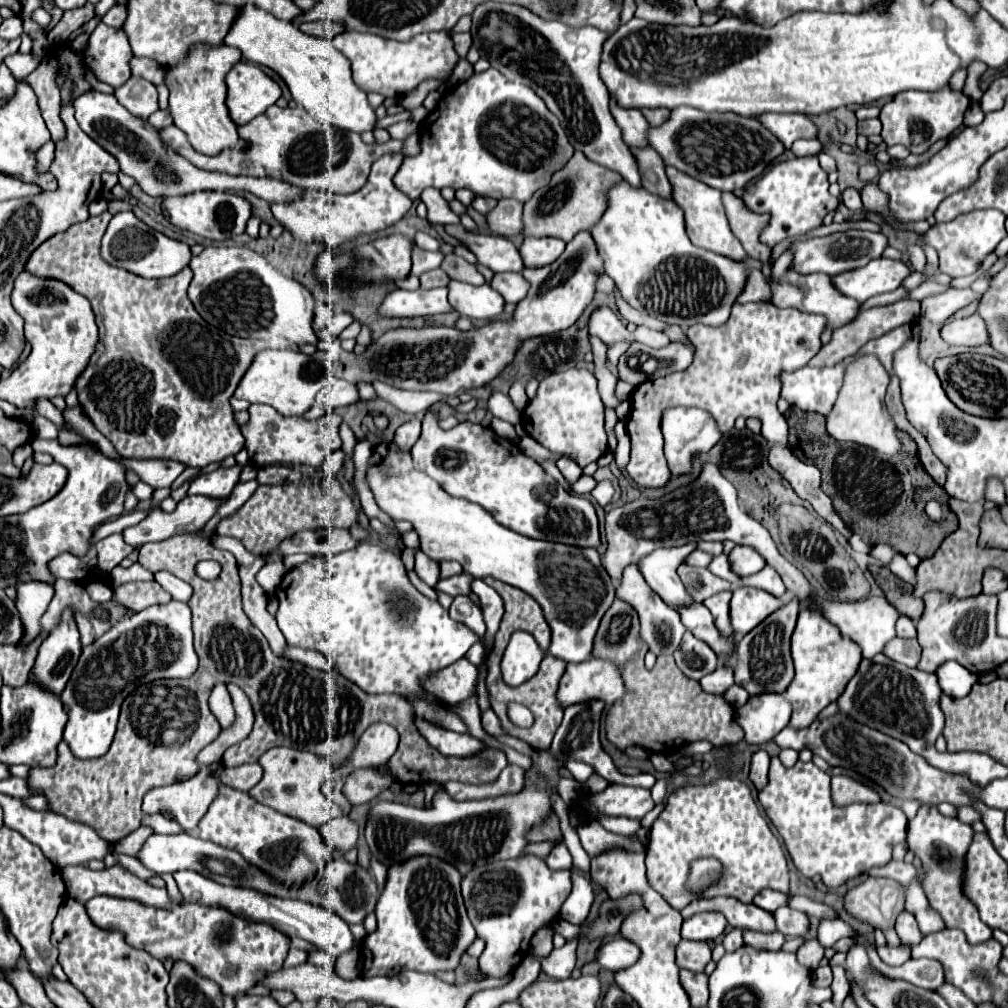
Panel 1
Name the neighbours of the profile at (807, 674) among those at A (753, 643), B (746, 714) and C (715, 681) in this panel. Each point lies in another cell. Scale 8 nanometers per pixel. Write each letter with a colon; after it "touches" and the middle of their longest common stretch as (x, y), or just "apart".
A: touches (790, 651)
B: touches (790, 707)
C: apart

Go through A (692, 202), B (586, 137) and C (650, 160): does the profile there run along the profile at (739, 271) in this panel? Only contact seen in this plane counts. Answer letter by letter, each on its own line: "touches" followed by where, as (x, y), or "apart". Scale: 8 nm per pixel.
A: touches (702, 246)
B: touches (631, 184)
C: touches (656, 194)

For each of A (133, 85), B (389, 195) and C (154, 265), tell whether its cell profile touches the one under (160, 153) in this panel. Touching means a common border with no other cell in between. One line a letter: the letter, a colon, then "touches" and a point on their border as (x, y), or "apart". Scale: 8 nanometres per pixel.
A: touches (127, 109)
B: touches (290, 202)
C: apart

